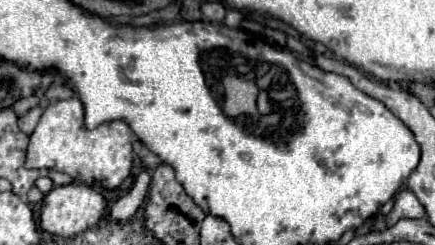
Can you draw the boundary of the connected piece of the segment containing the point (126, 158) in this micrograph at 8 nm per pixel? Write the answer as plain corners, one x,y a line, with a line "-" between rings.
78,97
50,103
42,113
26,151
28,169
56,169
84,183
98,183
116,189
132,171
133,146
137,137
124,121
102,123
96,129
84,127
84,105

